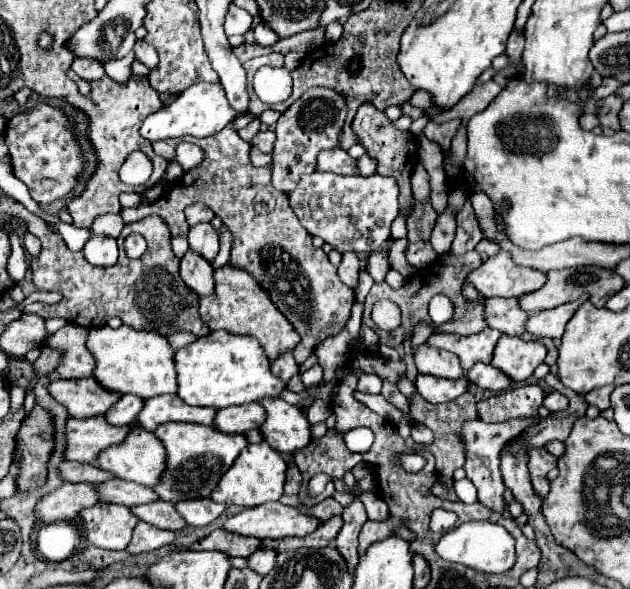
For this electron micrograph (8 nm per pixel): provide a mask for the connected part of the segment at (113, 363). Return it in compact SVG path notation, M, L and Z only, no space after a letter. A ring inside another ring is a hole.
M109 325L91 327L87 349L95 355L95 377L97 381L117 393L133 393L141 399L155 395L177 393L177 375L173 367L173 347L163 335L153 335L149 331L133 331L129 325L113 329Z

